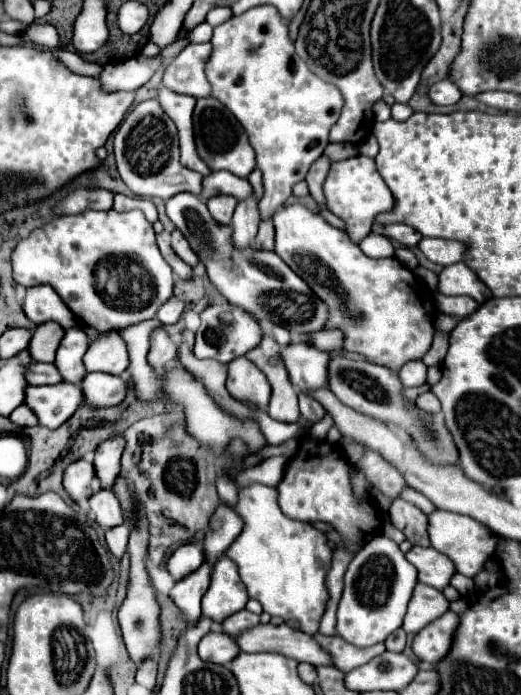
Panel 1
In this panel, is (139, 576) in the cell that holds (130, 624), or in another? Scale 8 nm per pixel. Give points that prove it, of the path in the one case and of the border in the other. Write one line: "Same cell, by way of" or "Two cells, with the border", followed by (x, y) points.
Same cell, by way of (133, 601)

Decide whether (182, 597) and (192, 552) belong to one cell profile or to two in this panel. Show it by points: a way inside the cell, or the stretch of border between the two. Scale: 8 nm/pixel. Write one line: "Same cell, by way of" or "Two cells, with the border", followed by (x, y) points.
Two cells, with the border (176, 582), (206, 562)

